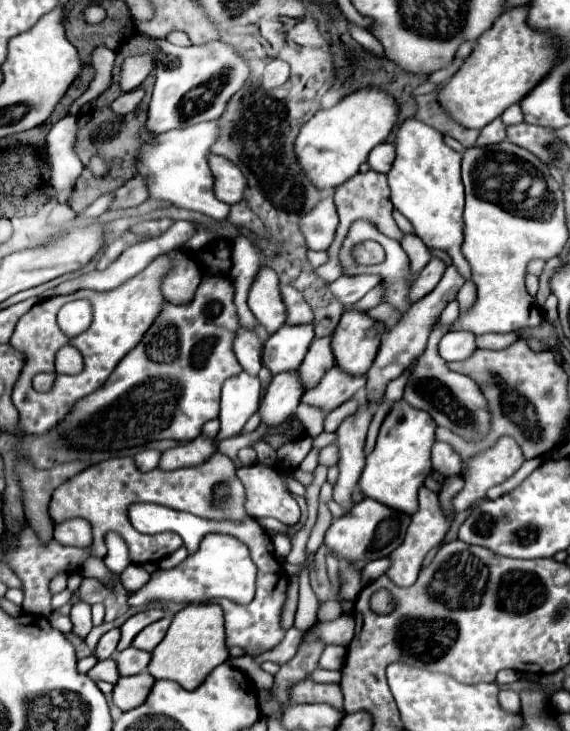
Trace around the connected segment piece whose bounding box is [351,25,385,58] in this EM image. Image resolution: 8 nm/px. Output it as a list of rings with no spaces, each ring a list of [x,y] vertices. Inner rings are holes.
[[[352,25],[351,35],[365,49],[371,51],[380,58],[385,57],[382,45],[368,30]]]

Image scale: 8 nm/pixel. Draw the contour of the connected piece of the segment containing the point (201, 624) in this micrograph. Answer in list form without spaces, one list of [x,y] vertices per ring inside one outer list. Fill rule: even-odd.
[[[193,603],[181,609],[163,637],[163,641],[153,649],[151,661],[147,665],[149,675],[155,679],[169,679],[179,683],[183,689],[195,689],[205,679],[207,671],[215,669],[229,657],[225,647],[225,629],[223,629],[223,609],[217,603]]]

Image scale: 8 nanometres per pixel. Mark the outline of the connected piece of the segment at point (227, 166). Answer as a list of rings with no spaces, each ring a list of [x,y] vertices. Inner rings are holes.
[[[209,153],[207,157],[211,173],[213,173],[213,193],[219,201],[225,201],[229,205],[243,199],[243,191],[247,189],[247,181],[239,167],[235,167],[231,161],[227,161],[221,155]]]

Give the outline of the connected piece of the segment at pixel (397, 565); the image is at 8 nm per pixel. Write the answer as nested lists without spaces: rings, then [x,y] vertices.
[[[425,485],[419,489],[419,511],[413,515],[409,527],[407,527],[407,535],[403,539],[403,543],[393,549],[389,553],[389,559],[391,559],[391,567],[385,571],[385,575],[399,587],[409,587],[417,581],[417,575],[419,575],[419,569],[421,569],[421,563],[425,559],[425,555],[433,549],[433,547],[439,547],[445,533],[449,531],[453,523],[453,517],[447,517],[445,511],[441,509],[441,501],[439,501],[439,495],[431,489],[427,489]]]

